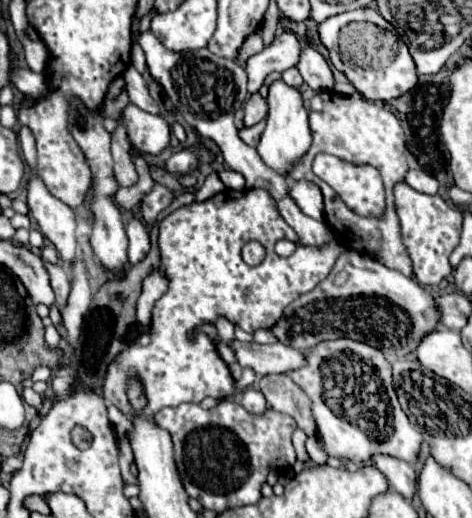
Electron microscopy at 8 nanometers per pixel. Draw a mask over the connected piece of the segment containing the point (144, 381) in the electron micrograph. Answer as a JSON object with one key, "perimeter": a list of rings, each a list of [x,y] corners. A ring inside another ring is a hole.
{"perimeter":[[[156,184],[154,190],[142,202],[144,220],[148,222],[148,225],[158,226],[160,270],[170,280],[168,292],[156,302],[154,310],[152,310],[150,344],[146,348],[124,350],[124,354],[120,354],[120,358],[116,358],[116,362],[112,362],[112,366],[108,366],[108,374],[104,374],[104,382],[102,382],[104,400],[108,404],[114,404],[126,416],[132,416],[132,418],[136,418],[136,414],[152,418],[162,408],[180,406],[184,402],[200,404],[206,396],[212,396],[212,398],[218,398],[218,400],[230,396],[232,388],[234,388],[234,378],[230,376],[226,362],[220,360],[220,354],[216,352],[216,346],[210,342],[210,338],[202,332],[194,334],[194,330],[202,322],[216,322],[218,316],[226,316],[232,324],[238,324],[246,332],[254,332],[258,328],[272,328],[276,324],[276,320],[282,316],[282,310],[292,300],[296,300],[300,294],[310,292],[318,282],[322,282],[330,274],[336,258],[346,250],[336,240],[326,242],[324,246],[302,246],[298,234],[278,214],[270,194],[266,190],[260,190],[260,188],[252,188],[252,190],[246,190],[246,192],[244,190],[240,190],[240,192],[224,190],[216,196],[212,196],[212,198],[208,198],[206,202],[200,202],[200,204],[192,202],[188,206],[182,206],[161,222],[156,222],[156,214],[162,212],[164,208],[168,208],[172,198],[174,198],[174,194],[166,186]],[[250,240],[258,240],[266,248],[266,260],[260,266],[248,266],[240,256],[242,246]],[[278,240],[294,242],[296,244],[294,254],[288,256],[288,258],[278,256],[274,252],[274,246],[276,246]],[[132,378],[142,384],[144,396],[148,400],[146,406],[140,412],[136,412],[136,408],[128,402],[128,396],[126,396],[128,382]]]}

